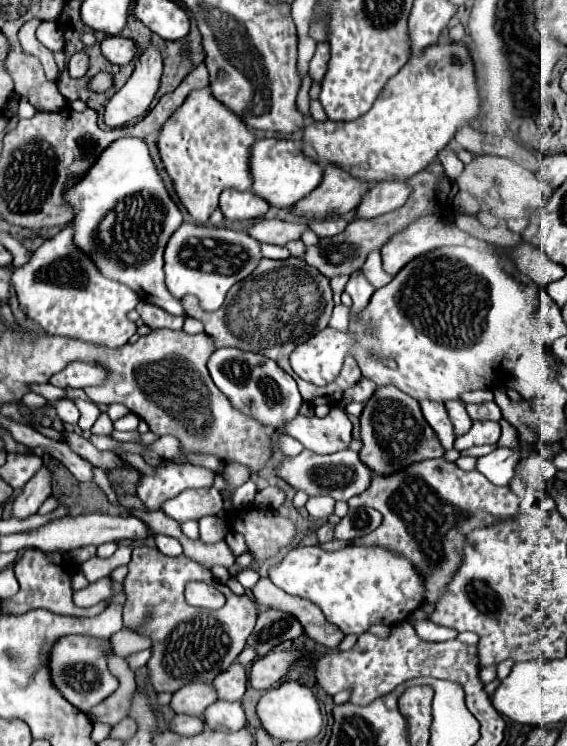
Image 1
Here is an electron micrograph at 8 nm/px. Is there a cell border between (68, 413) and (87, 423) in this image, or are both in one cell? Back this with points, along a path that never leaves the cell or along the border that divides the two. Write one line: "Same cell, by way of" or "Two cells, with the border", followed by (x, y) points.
Two cells, with the border (74, 400), (77, 409), (79, 409), (80, 411), (80, 417), (77, 424)

